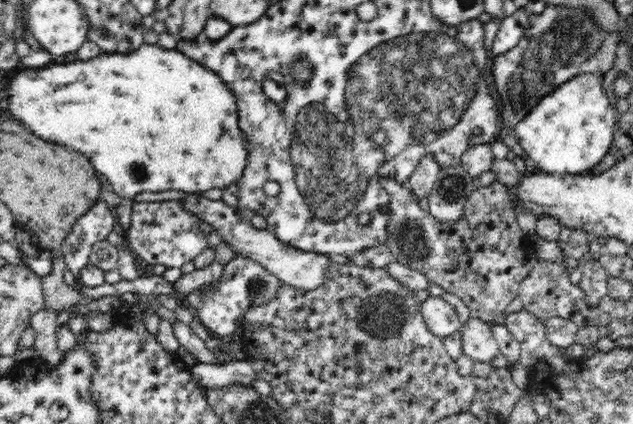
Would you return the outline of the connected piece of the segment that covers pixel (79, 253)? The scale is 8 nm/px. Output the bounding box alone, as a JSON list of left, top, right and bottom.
[62,199,115,278]

